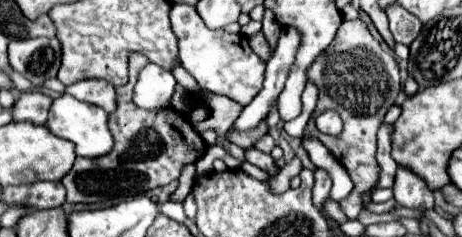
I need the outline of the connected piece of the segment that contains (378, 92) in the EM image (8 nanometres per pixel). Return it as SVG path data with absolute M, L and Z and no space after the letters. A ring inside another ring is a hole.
M344 20L332 44L308 68L308 80L312 80L318 86L320 98L308 122L306 134L316 136L348 170L354 182L354 190L340 202L340 208L348 220L356 220L362 212L362 194L374 188L378 182L376 132L382 124L384 114L390 106L394 106L396 96L400 92L398 62L382 50L382 46L374 40L374 36L362 20ZM324 110L336 110L340 114L344 122L344 130L340 136L324 136L316 130L316 114Z

